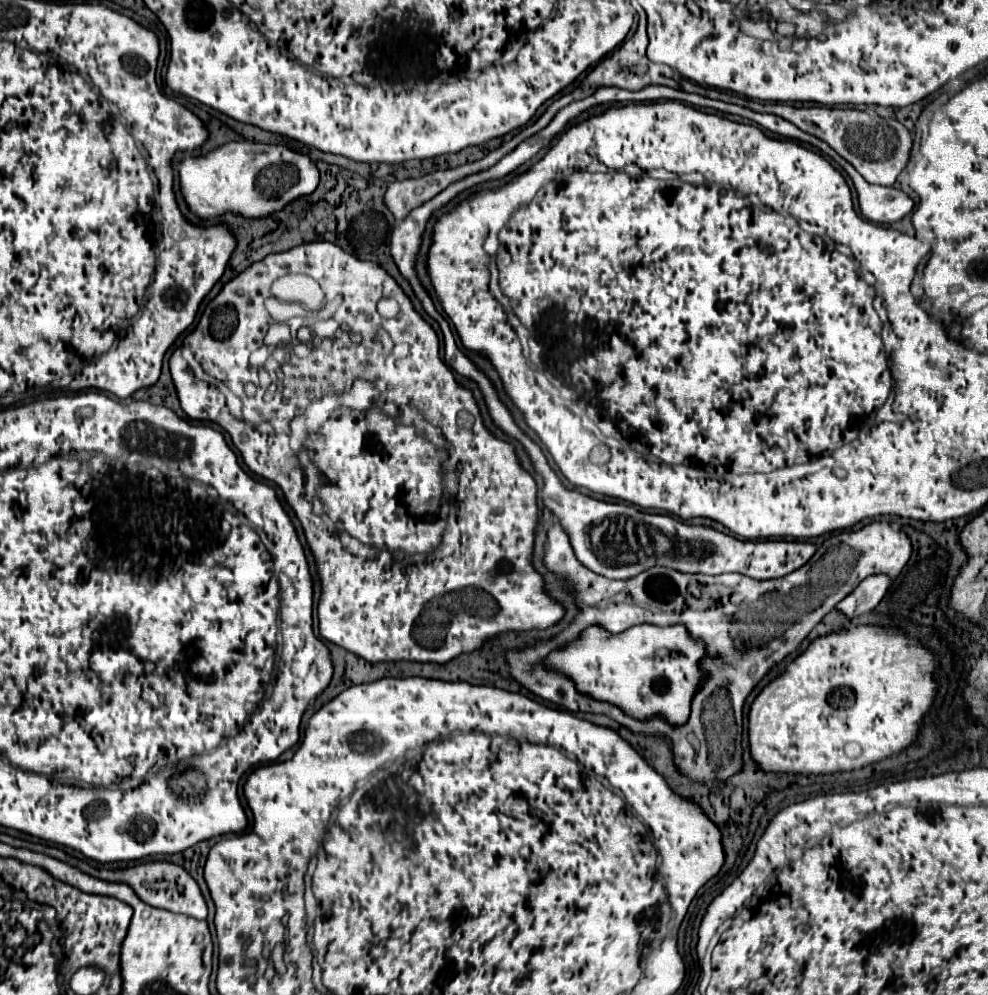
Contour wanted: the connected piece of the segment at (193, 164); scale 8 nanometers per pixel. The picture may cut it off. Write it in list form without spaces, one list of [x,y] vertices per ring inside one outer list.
[[[228,142],[208,156],[190,156],[180,164],[180,186],[190,210],[200,218],[214,218],[224,212],[238,212],[246,218],[264,218],[282,210],[298,196],[318,186],[316,164],[300,152],[282,144]]]

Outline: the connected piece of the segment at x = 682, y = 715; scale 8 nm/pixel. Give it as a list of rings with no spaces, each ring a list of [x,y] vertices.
[[[642,624],[620,634],[608,634],[594,626],[584,630],[574,644],[552,652],[546,664],[570,676],[580,692],[612,702],[630,716],[662,714],[670,724],[684,724],[690,714],[690,700],[702,682],[698,668],[700,658],[706,654],[702,648],[702,642],[692,640],[684,626],[658,628]]]

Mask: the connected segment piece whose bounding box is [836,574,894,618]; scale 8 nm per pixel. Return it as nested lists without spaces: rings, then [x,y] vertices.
[[[874,574],[858,584],[856,590],[852,590],[836,608],[842,610],[848,618],[860,616],[864,612],[870,612],[878,606],[878,602],[886,596],[888,588],[892,586],[894,578],[886,574]]]

